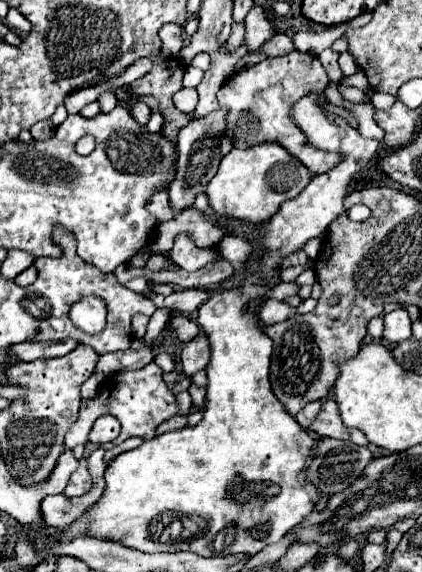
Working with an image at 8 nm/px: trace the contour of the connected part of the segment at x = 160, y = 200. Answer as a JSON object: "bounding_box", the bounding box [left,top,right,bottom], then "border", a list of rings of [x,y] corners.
{"bounding_box":[147,190,175,222],"border":[[[167,190],[155,192],[155,194],[151,196],[151,200],[149,200],[147,210],[149,210],[157,220],[161,220],[161,222],[167,222],[167,220],[171,220],[171,218],[175,216],[175,212],[171,210],[171,204],[169,204],[169,194],[167,194]]]}

